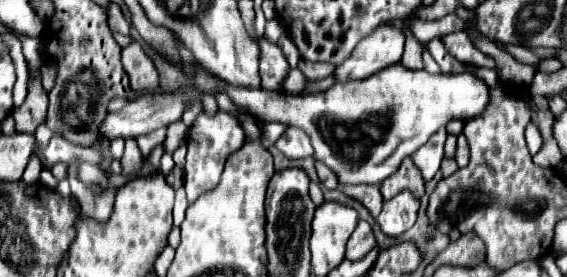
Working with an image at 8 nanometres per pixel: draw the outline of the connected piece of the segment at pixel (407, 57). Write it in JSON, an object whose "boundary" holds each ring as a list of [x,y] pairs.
{"boundary":[[[403,28],[403,30],[407,36],[407,42],[405,42],[405,52],[403,52],[401,62],[411,70],[421,70],[424,68],[423,62],[421,62],[421,44],[409,34],[407,28]]]}

